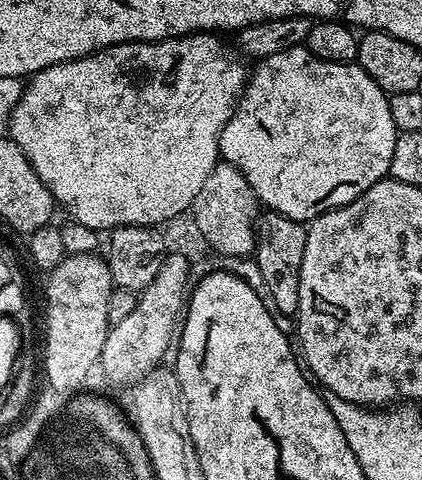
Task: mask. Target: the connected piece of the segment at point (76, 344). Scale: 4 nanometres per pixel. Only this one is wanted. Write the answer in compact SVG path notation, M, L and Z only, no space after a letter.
M97 254L65 255L48 273L45 284L45 307L43 314L50 317L48 366L49 375L63 394L73 394L82 387L89 371L98 367L101 351L107 342L110 322L107 318L107 302L115 287L111 278L108 259L101 260Z

